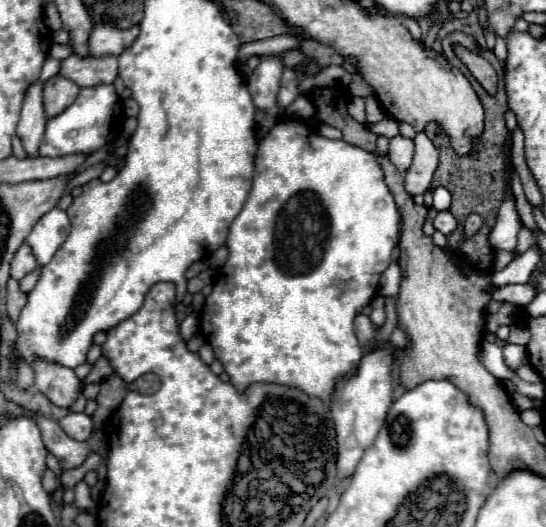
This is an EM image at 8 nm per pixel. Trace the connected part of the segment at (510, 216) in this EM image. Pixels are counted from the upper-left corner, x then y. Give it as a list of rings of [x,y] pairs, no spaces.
[[[508,192],[508,198],[500,206],[500,214],[498,214],[496,226],[492,228],[490,244],[496,250],[506,250],[506,252],[518,256],[518,250],[516,250],[516,234],[518,234],[520,228],[522,228],[522,222],[520,222],[518,212],[516,212],[514,196],[512,196],[512,192]]]

